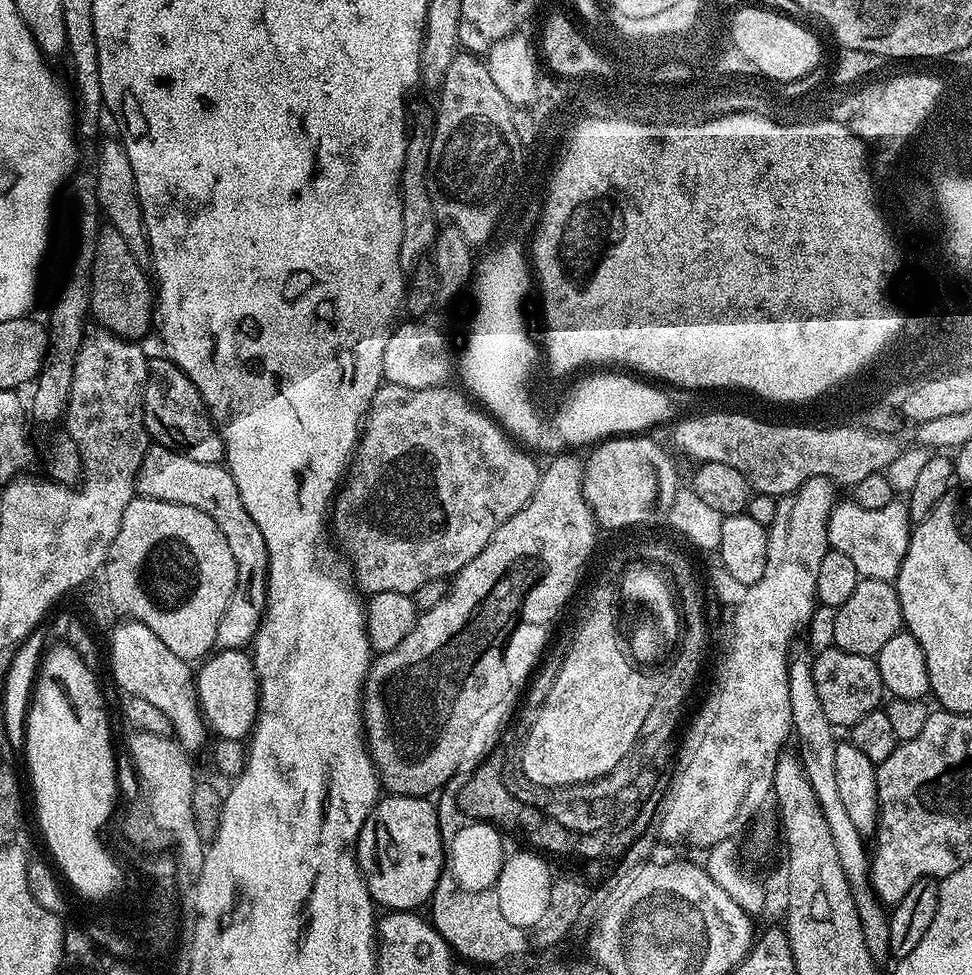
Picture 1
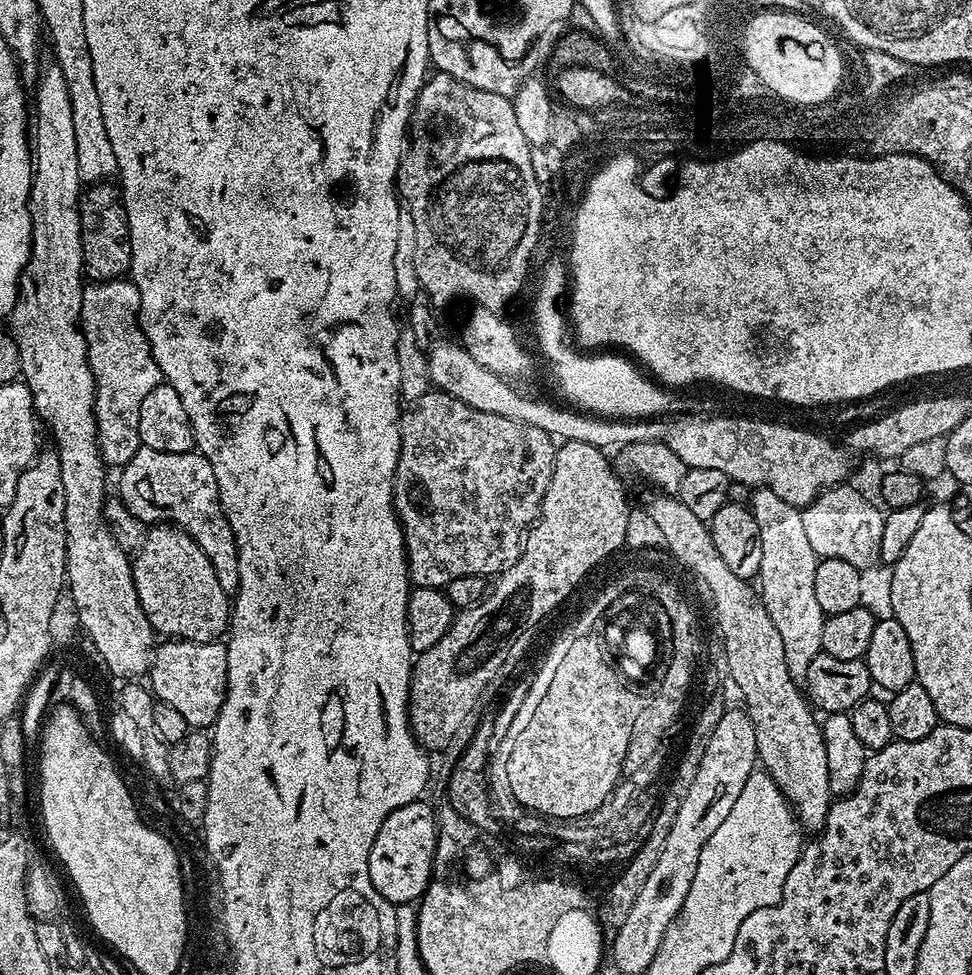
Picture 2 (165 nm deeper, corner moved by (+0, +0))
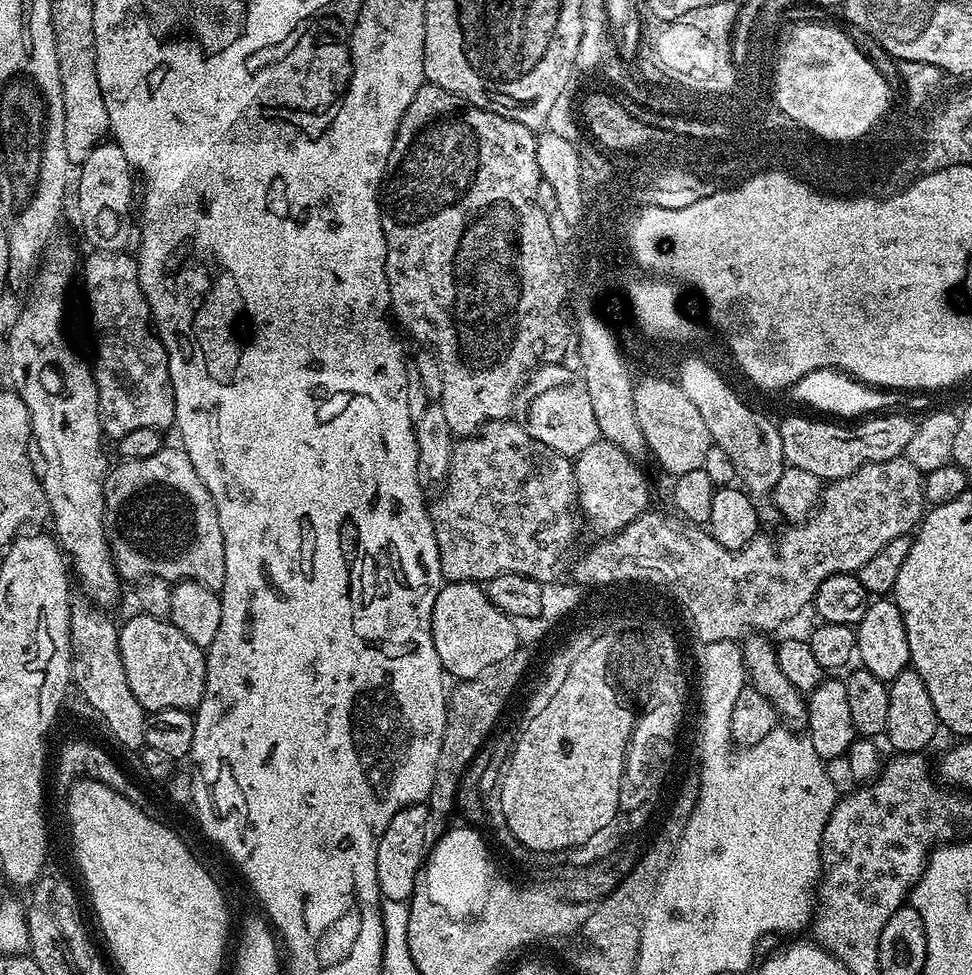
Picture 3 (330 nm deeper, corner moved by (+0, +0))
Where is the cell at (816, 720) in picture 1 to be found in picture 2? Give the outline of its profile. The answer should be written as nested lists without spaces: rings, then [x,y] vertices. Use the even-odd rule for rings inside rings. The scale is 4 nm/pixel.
[[[757,488],[751,493],[750,507],[758,522],[758,538],[762,538],[762,566],[758,577],[760,601],[766,606],[766,614],[770,614],[770,622],[778,630],[782,638],[782,651],[786,654],[786,670],[790,670],[790,678],[803,681],[810,670],[810,662],[818,658],[822,650],[822,626],[826,619],[822,606],[818,606],[818,598],[814,594],[814,570],[818,557],[814,546],[806,539],[806,529],[802,527],[802,511],[790,502],[782,502],[778,494],[769,488]]]

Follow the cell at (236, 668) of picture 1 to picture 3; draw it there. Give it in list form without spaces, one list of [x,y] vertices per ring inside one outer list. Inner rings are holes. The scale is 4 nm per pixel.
[[[137,615],[118,628],[122,666],[126,670],[126,682],[130,682],[130,690],[134,690],[134,698],[138,698],[145,713],[167,708],[194,710],[202,702],[206,686],[208,661],[205,649],[190,642],[190,638],[167,619]]]

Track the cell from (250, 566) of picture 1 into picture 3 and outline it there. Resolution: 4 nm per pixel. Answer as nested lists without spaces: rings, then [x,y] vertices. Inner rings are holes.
[[[164,446],[148,458],[125,459],[104,479],[104,529],[112,548],[112,559],[125,581],[139,582],[154,575],[169,582],[193,580],[219,593],[226,582],[226,546],[222,526],[218,526],[218,510],[188,453],[183,447],[175,447]]]

